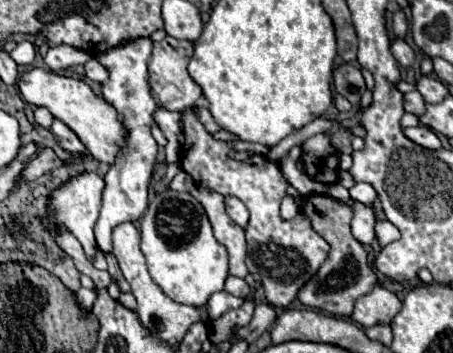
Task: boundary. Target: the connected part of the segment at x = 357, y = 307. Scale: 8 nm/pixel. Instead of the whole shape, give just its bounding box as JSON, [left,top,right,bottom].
[352,285,402,327]

